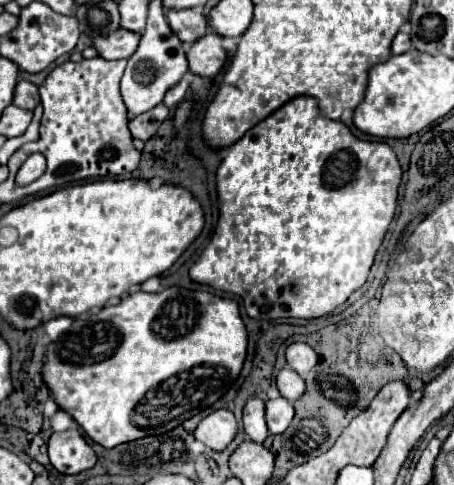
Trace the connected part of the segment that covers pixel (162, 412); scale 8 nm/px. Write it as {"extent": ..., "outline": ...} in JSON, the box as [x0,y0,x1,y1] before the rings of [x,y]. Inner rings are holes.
{"extent":[42,288,248,448],"outline":[[[166,288],[166,290],[158,292],[158,294],[134,292],[128,298],[124,298],[120,304],[102,308],[98,314],[82,314],[82,316],[78,316],[72,322],[72,326],[68,328],[68,332],[64,332],[56,342],[52,342],[48,346],[46,364],[42,366],[42,380],[48,386],[50,394],[54,396],[54,402],[58,404],[58,408],[68,412],[78,422],[78,426],[96,444],[100,444],[104,448],[114,448],[118,444],[132,442],[132,440],[138,440],[138,438],[166,434],[166,432],[174,430],[176,426],[180,426],[182,422],[186,422],[188,418],[192,418],[194,414],[198,414],[198,412],[206,410],[208,406],[212,406],[218,398],[222,398],[222,394],[238,378],[238,374],[242,370],[242,364],[244,364],[244,358],[246,358],[246,348],[248,348],[248,336],[246,336],[246,328],[244,328],[244,322],[240,318],[240,310],[238,310],[238,302],[236,300],[218,298],[218,296],[212,296],[212,294],[204,292],[204,290],[186,290],[186,288]]]}

